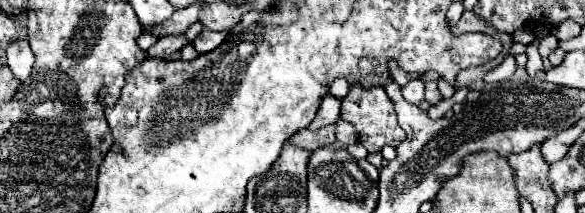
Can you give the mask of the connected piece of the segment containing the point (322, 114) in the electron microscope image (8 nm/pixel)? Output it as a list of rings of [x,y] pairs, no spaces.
[[[325,96],[323,98],[323,104],[317,112],[317,118],[309,124],[311,130],[319,130],[321,126],[327,126],[327,124],[335,124],[337,118],[339,118],[339,110],[341,110],[341,100],[333,98],[333,96]]]

